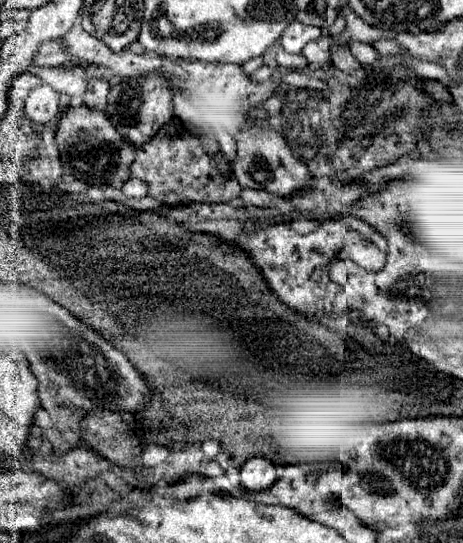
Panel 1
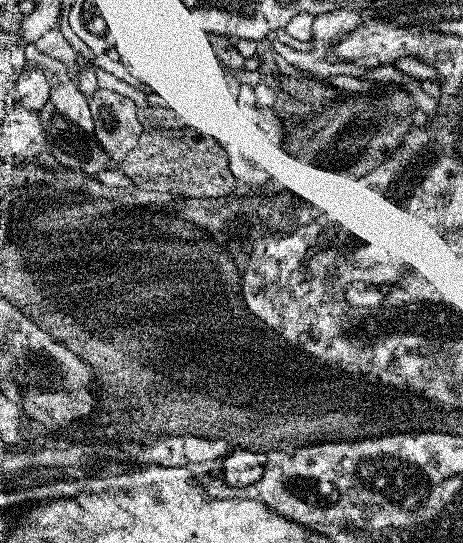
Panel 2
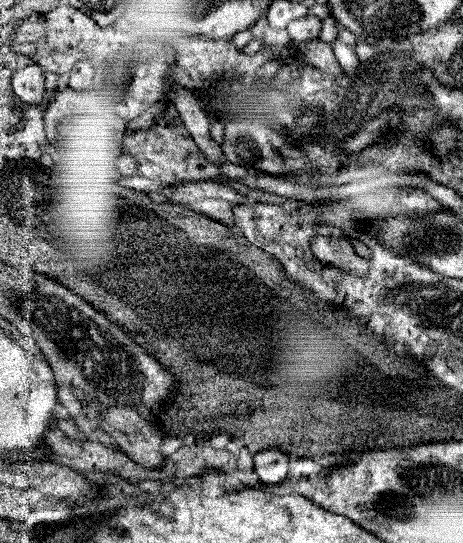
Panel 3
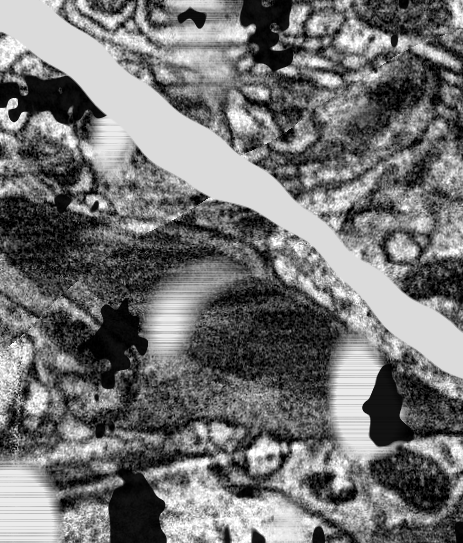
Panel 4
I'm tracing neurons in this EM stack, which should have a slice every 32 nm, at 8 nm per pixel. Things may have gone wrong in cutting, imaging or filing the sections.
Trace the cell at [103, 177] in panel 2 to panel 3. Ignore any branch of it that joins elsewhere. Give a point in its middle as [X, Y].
[126, 165]

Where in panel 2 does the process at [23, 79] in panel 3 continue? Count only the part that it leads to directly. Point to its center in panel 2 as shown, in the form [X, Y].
[33, 86]

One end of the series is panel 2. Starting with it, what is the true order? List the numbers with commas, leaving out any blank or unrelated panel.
2, 4, 1, 3

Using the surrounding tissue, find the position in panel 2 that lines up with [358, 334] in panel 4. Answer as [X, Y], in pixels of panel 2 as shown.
[330, 354]

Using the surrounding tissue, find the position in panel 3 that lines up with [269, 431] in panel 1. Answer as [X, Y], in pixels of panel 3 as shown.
[281, 421]

